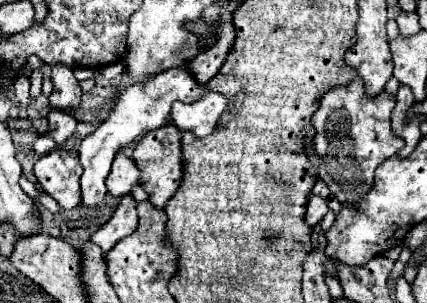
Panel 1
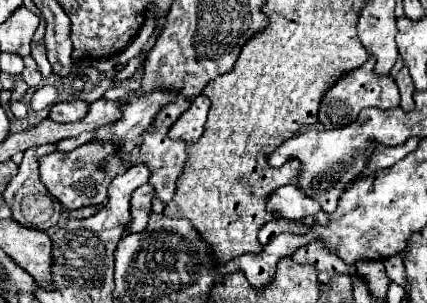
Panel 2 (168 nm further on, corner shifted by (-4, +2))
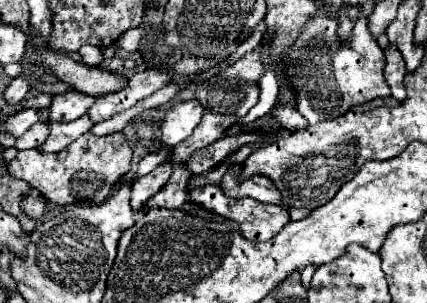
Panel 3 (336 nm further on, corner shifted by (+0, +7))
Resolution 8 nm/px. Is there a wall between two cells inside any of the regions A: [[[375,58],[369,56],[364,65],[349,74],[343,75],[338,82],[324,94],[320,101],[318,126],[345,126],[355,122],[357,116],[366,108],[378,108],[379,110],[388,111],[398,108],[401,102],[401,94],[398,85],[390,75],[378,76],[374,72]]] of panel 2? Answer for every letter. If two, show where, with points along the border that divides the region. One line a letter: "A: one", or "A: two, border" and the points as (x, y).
A: one

